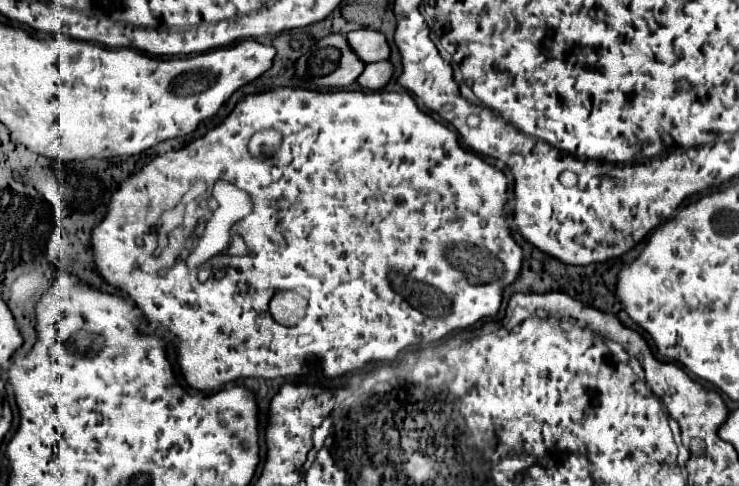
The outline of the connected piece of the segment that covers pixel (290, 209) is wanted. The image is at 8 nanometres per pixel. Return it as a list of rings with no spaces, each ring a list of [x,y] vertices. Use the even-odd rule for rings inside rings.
[[[274,87],[274,89],[270,89],[270,91],[264,91],[264,93],[256,93],[256,95],[246,95],[246,97],[244,97],[244,101],[240,101],[240,103],[236,103],[236,107],[234,107],[234,111],[232,111],[232,113],[230,113],[230,115],[228,115],[228,117],[226,117],[226,119],[224,119],[224,121],[222,121],[222,123],[220,123],[220,125],[218,125],[218,126],[216,126],[216,127],[214,127],[214,128],[213,128],[213,129],[211,129],[211,130],[209,130],[209,131],[208,131],[208,132],[207,132],[207,133],[206,133],[206,134],[205,134],[205,135],[203,135],[203,136],[201,136],[201,137],[199,137],[199,138],[197,138],[197,139],[195,139],[195,140],[194,140],[194,141],[193,141],[193,142],[191,142],[191,143],[190,143],[190,144],[189,144],[189,145],[186,145],[186,147],[184,147],[184,149],[178,149],[178,150],[176,150],[176,151],[175,151],[175,150],[173,150],[173,151],[170,151],[170,153],[164,153],[164,155],[160,155],[160,157],[156,157],[156,158],[155,158],[155,159],[154,159],[154,161],[151,161],[151,162],[150,162],[150,163],[148,163],[148,165],[146,165],[146,167],[142,167],[142,169],[140,169],[140,171],[136,171],[136,173],[134,173],[134,175],[130,175],[130,177],[128,177],[128,179],[126,179],[126,181],[122,181],[122,185],[120,185],[120,187],[118,187],[118,191],[116,191],[116,193],[114,193],[114,194],[113,194],[113,196],[112,196],[112,199],[111,199],[111,201],[110,201],[110,205],[108,205],[108,207],[106,207],[106,211],[108,211],[108,213],[106,213],[106,215],[104,215],[104,221],[102,221],[102,223],[100,223],[100,225],[98,225],[98,227],[94,227],[94,229],[92,229],[92,249],[94,249],[94,267],[96,267],[96,271],[98,271],[98,273],[100,273],[100,277],[102,277],[102,279],[104,279],[104,281],[106,281],[106,283],[108,283],[108,285],[112,285],[112,287],[116,287],[116,289],[120,289],[120,291],[122,291],[122,293],[124,293],[124,295],[128,295],[128,297],[130,297],[130,299],[132,299],[132,301],[134,301],[134,303],[136,303],[136,307],[138,307],[138,311],[140,311],[140,313],[142,313],[142,317],[144,317],[144,319],[146,319],[146,321],[148,321],[148,323],[150,323],[150,325],[156,325],[156,327],[158,327],[158,329],[166,329],[166,331],[168,331],[168,333],[172,333],[172,337],[174,337],[174,339],[176,339],[176,351],[178,351],[178,355],[176,355],[176,363],[178,363],[178,367],[180,367],[180,373],[182,373],[182,377],[184,377],[184,381],[186,381],[186,385],[188,385],[188,387],[192,387],[192,389],[196,389],[196,391],[200,391],[200,393],[204,393],[204,391],[218,391],[218,389],[220,389],[220,387],[222,387],[222,385],[228,385],[228,383],[232,383],[232,381],[236,381],[236,379],[244,379],[244,377],[246,377],[246,379],[250,379],[250,377],[252,377],[252,379],[278,379],[278,377],[302,377],[302,375],[318,375],[318,377],[320,377],[320,375],[322,375],[322,379],[330,379],[330,381],[332,381],[332,379],[336,379],[336,377],[342,377],[342,375],[346,375],[346,373],[350,373],[350,371],[358,371],[358,369],[362,369],[362,367],[366,367],[366,365],[368,365],[368,363],[390,363],[390,361],[394,361],[394,359],[396,359],[396,357],[398,357],[398,353],[400,353],[400,351],[402,351],[402,349],[406,349],[406,347],[408,347],[408,345],[420,345],[420,343],[434,343],[434,341],[440,341],[440,339],[442,339],[442,337],[446,337],[446,335],[448,335],[448,333],[452,333],[452,331],[458,331],[458,329],[466,329],[466,327],[470,327],[470,325],[474,325],[474,323],[476,323],[476,321],[480,321],[480,319],[484,319],[484,317],[496,317],[496,315],[498,315],[498,311],[500,311],[500,303],[502,303],[502,293],[504,293],[504,287],[510,287],[510,285],[512,285],[512,283],[514,283],[514,281],[516,281],[516,279],[518,279],[518,277],[520,277],[520,271],[522,271],[522,263],[524,263],[524,255],[522,255],[522,249],[520,249],[520,245],[518,245],[518,243],[516,243],[516,241],[514,241],[514,237],[512,237],[512,233],[510,233],[510,225],[508,225],[508,221],[506,221],[506,217],[508,217],[508,213],[510,213],[510,207],[508,207],[508,179],[506,179],[506,175],[504,175],[504,171],[500,171],[500,169],[498,169],[498,167],[494,167],[494,165],[490,165],[490,163],[486,163],[486,161],[484,161],[484,159],[482,159],[482,157],[478,157],[478,155],[474,155],[474,153],[472,153],[472,151],[468,151],[468,149],[464,149],[464,147],[462,147],[462,145],[460,145],[460,143],[458,143],[458,137],[456,137],[456,135],[454,135],[454,131],[452,131],[452,129],[448,129],[448,127],[446,127],[446,125],[442,125],[442,123],[436,123],[436,121],[434,121],[434,119],[432,119],[432,117],[430,117],[430,115],[426,115],[426,113],[422,113],[422,111],[420,111],[420,109],[418,109],[418,105],[416,105],[416,101],[414,101],[414,99],[412,99],[412,97],[410,97],[410,95],[408,95],[408,93],[394,93],[394,91],[368,91],[368,93],[366,93],[366,91],[346,91],[346,89],[338,89],[338,91],[326,91],[326,93],[318,93],[318,91],[312,91],[312,89],[302,89],[302,91],[306,91],[306,93],[308,93],[308,101],[300,101],[300,89],[302,89],[302,87]],[[262,129],[276,129],[276,131],[280,131],[280,133],[282,133],[282,147],[280,147],[280,151],[278,151],[278,153],[274,153],[274,155],[270,155],[270,157],[266,157],[266,159],[252,159],[252,157],[250,157],[250,153],[248,153],[248,149],[246,149],[246,143],[248,143],[248,139],[250,139],[250,137],[252,137],[252,135],[254,135],[254,133],[256,133],[256,131],[262,131]],[[194,179],[204,179],[204,181],[206,181],[206,183],[208,183],[208,185],[212,185],[212,183],[214,183],[214,181],[218,181],[218,179],[226,179],[226,181],[228,181],[228,183],[232,183],[232,185],[236,185],[236,187],[238,187],[238,189],[242,189],[242,191],[246,191],[246,193],[248,193],[248,195],[250,195],[250,199],[252,199],[252,213],[250,213],[250,215],[248,215],[248,217],[246,217],[246,221],[238,221],[238,223],[236,223],[236,225],[234,225],[234,231],[236,231],[236,233],[240,233],[240,235],[242,235],[242,239],[244,239],[244,241],[246,241],[246,247],[248,247],[248,253],[246,253],[246,255],[232,255],[232,257],[222,257],[222,255],[218,255],[218,257],[214,257],[214,259],[212,259],[212,261],[210,261],[210,263],[212,263],[212,265],[214,265],[214,273],[212,273],[212,275],[210,275],[210,277],[208,277],[208,281],[204,281],[204,283],[200,283],[200,281],[198,281],[198,279],[196,279],[196,273],[194,273],[194,271],[190,271],[190,269],[188,269],[188,267],[186,267],[186,255],[188,255],[188,253],[190,253],[190,251],[192,251],[192,245],[158,245],[158,233],[156,233],[156,229],[158,229],[158,225],[160,225],[160,215],[162,215],[162,213],[164,213],[164,211],[166,211],[166,209],[172,209],[172,207],[176,207],[176,205],[178,205],[178,203],[180,203],[180,199],[182,199],[182,195],[184,195],[184,193],[186,193],[186,191],[188,191],[188,189],[190,189],[190,183],[192,183],[192,181],[194,181]],[[300,285],[302,285],[302,287],[306,287],[306,291],[308,291],[308,311],[306,311],[306,315],[304,315],[304,321],[298,321],[298,325],[294,325],[294,327],[284,327],[284,325],[280,325],[280,323],[276,323],[276,321],[274,321],[274,319],[272,319],[272,315],[270,315],[270,311],[268,311],[268,310],[269,310],[269,303],[270,303],[270,300],[271,300],[271,299],[272,299],[272,297],[274,297],[274,295],[275,295],[275,294],[276,294],[276,293],[278,293],[278,292],[280,292],[280,291],[290,291],[290,290],[296,290],[296,287],[300,287]]]

